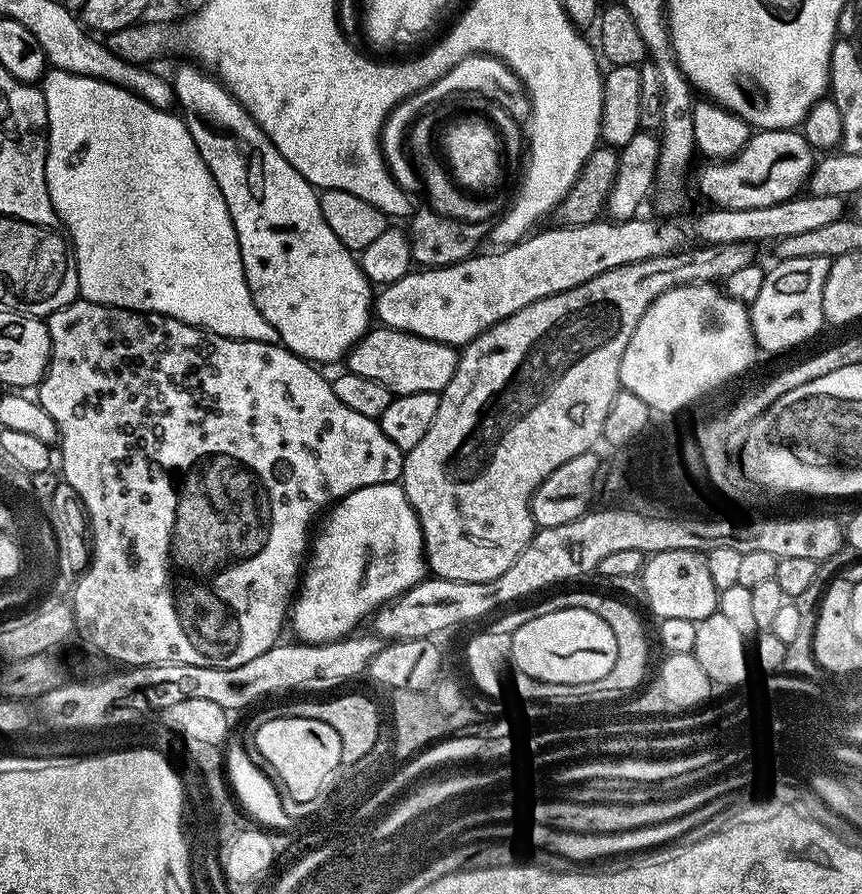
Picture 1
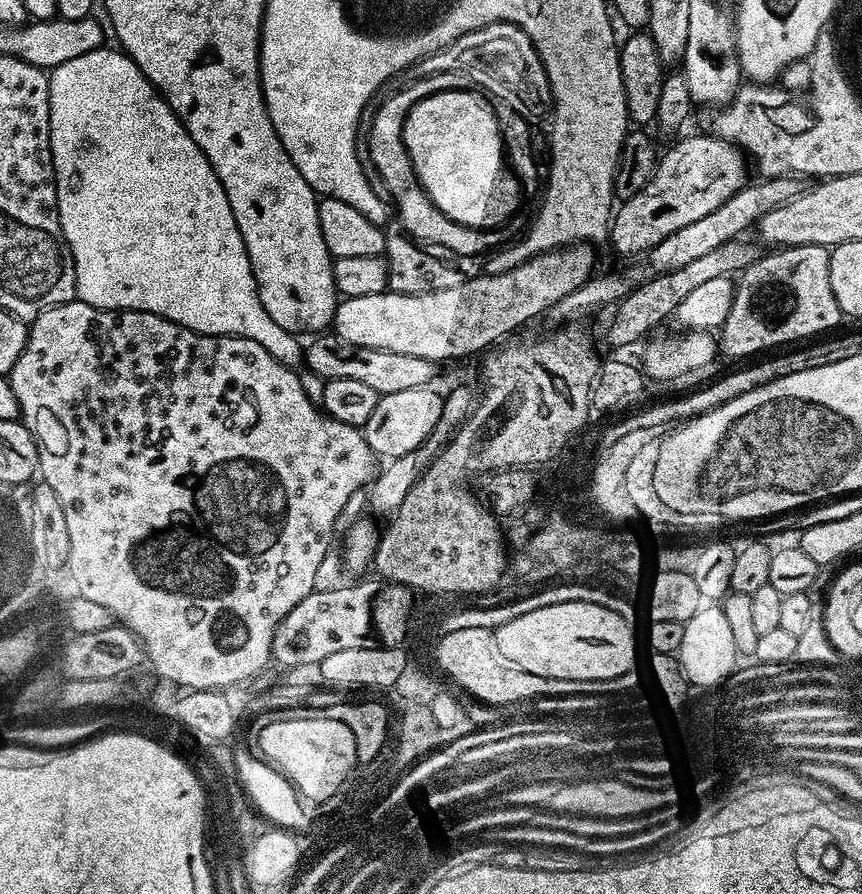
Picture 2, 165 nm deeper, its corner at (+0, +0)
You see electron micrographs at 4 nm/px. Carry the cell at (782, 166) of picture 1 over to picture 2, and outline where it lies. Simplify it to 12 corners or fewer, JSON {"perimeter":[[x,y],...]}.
{"perimeter":[[688,136],[615,209],[612,248],[647,253],[749,183],[735,144]]}

